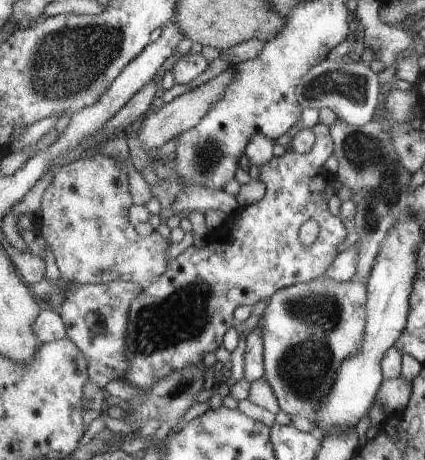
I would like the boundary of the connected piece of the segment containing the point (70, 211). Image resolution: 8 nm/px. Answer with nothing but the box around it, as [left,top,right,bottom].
[36,154,170,287]

